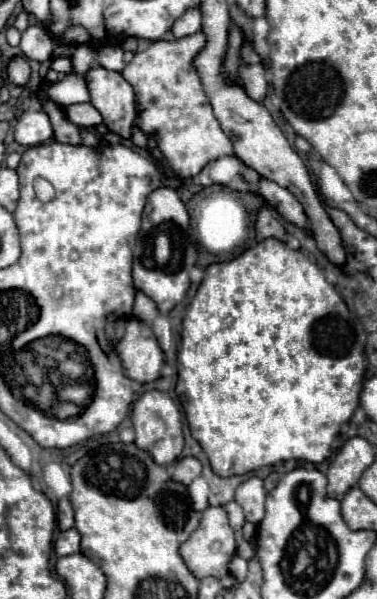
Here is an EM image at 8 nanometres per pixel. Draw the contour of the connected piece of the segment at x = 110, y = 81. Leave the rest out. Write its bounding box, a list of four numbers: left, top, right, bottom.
[85,67,139,139]

